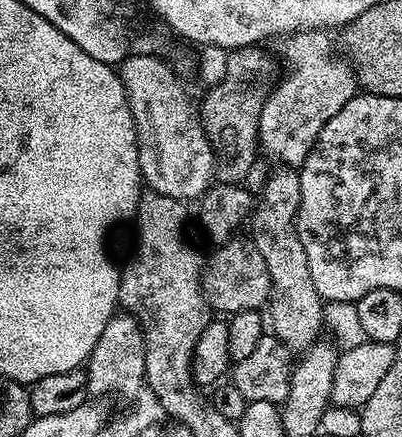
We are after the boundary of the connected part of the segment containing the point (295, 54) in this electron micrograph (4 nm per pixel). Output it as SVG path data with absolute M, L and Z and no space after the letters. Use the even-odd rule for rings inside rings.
M308 29L306 33L288 33L280 40L283 42L279 45L279 53L287 57L291 70L278 78L263 104L259 149L276 157L284 166L303 165L325 123L360 92L361 86L351 62L342 56L334 57L337 45L331 42L331 37L330 32L322 29Z

